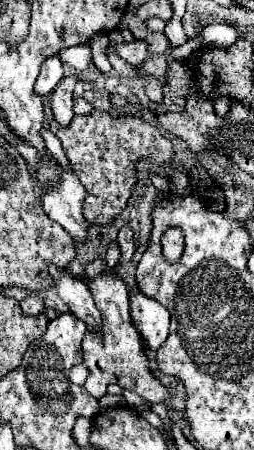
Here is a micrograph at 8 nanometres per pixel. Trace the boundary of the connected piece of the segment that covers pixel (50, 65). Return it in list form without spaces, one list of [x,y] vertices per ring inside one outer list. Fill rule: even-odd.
[[[48,57],[40,69],[38,81],[36,81],[36,95],[46,97],[54,91],[54,87],[60,83],[60,79],[64,77],[64,69],[58,57]]]

